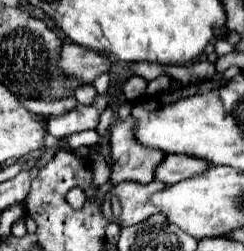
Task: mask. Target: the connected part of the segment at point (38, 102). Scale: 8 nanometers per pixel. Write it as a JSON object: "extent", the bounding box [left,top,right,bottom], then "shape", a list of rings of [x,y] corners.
{"extent":[19,96,77,116],"shape":[[[21,96],[19,98],[21,106],[25,106],[27,110],[31,112],[37,112],[37,114],[43,114],[43,116],[51,116],[51,114],[65,114],[69,112],[71,108],[77,106],[77,100],[73,96],[67,96],[67,98],[61,98],[61,100],[41,100],[41,98],[29,98],[29,96]]]}

